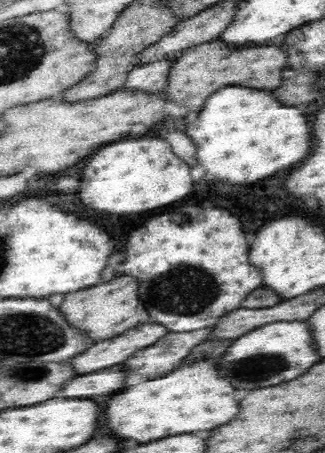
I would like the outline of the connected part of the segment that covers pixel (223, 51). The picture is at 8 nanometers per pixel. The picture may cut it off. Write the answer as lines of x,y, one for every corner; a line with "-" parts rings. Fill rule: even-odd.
218,38
182,51
175,63
168,69
165,91
171,95
173,103
185,103
187,107
200,111
211,93
227,86
243,86
248,89
272,91
283,83
283,69
286,55
279,45
249,46
230,49

